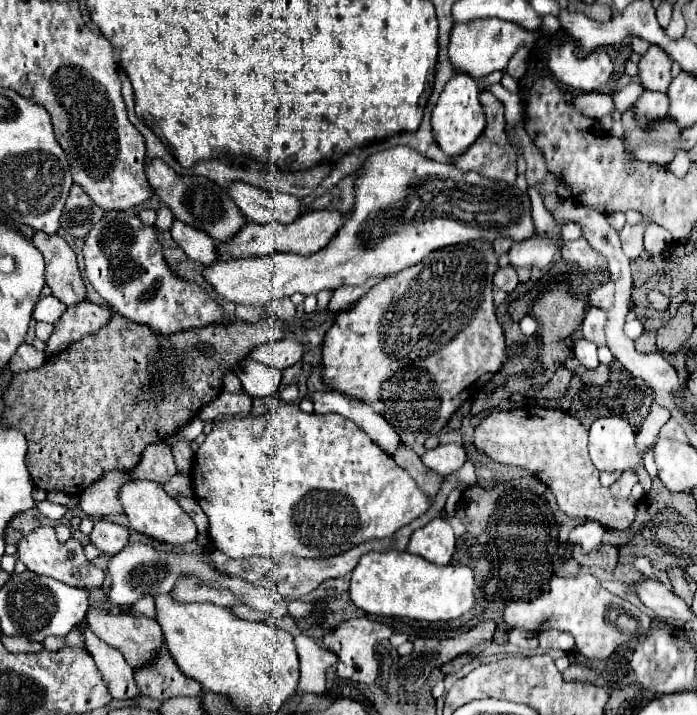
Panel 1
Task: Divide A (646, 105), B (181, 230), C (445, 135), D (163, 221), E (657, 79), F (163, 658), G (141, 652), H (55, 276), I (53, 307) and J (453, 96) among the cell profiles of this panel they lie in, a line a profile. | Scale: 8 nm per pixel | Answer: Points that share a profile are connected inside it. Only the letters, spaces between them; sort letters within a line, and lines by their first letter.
A
B
C J
D
E
F
G
H
I

